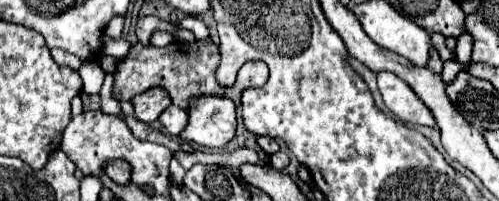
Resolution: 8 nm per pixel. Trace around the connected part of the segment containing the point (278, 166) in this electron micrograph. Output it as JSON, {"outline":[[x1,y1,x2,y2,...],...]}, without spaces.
{"outline":[[280,151,280,153,276,153,276,155,270,155,270,157,268,157,268,163,270,163,272,169,282,171,282,169,286,169,286,165,290,163,290,157,288,157,284,151]]}

